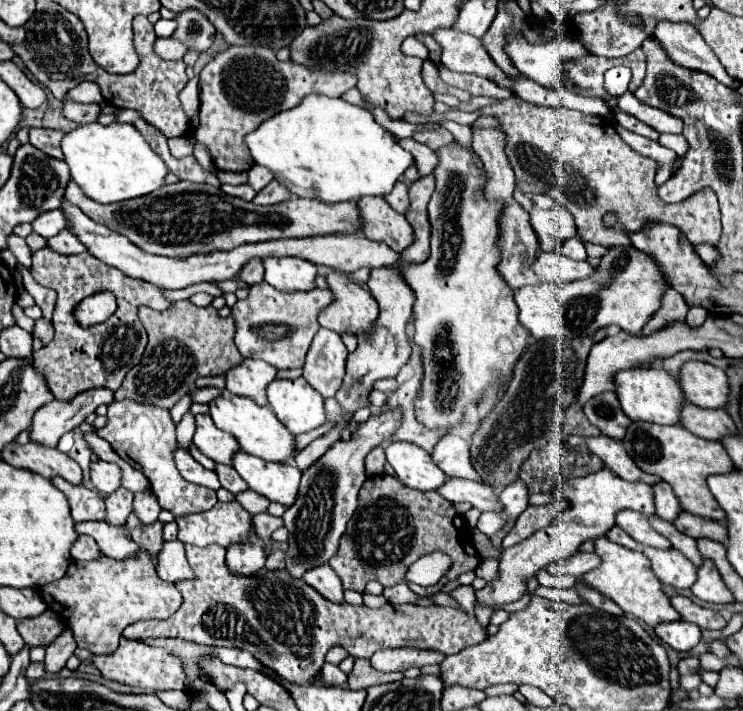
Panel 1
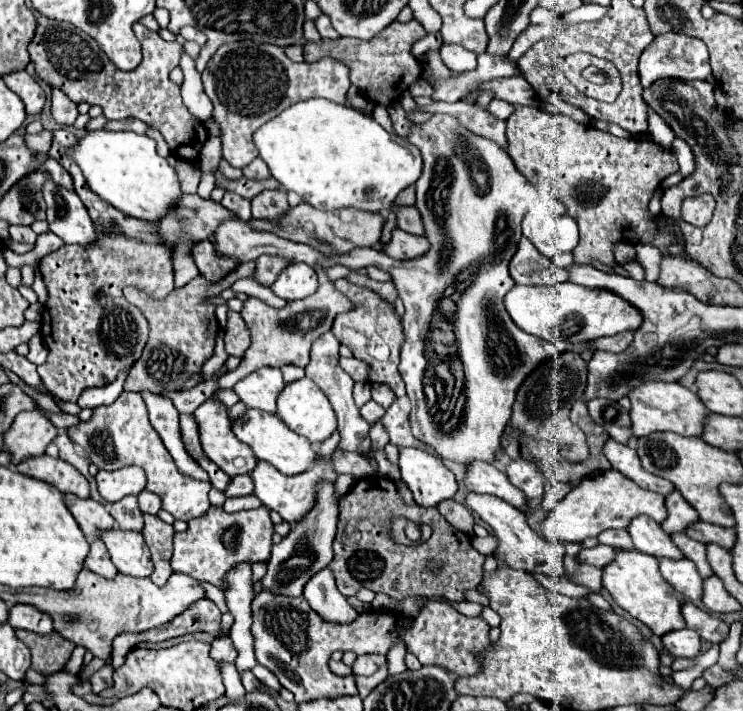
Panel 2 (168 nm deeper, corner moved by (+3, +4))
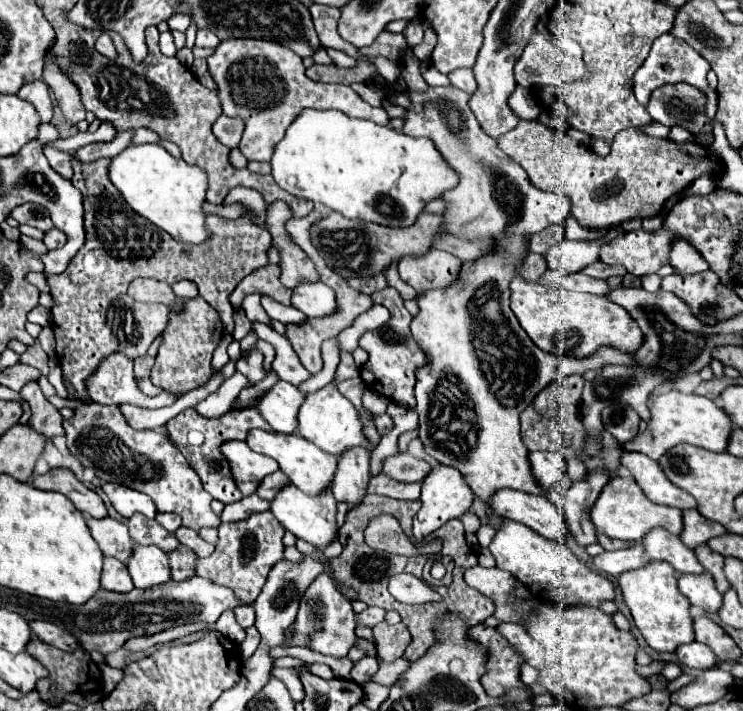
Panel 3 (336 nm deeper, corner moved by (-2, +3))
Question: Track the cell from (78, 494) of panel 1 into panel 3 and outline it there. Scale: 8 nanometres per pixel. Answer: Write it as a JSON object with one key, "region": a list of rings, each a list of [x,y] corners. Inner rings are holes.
{"region":[[[89,517],[87,525],[91,529],[93,539],[99,543],[99,547],[105,555],[119,559],[123,565],[129,563],[135,543],[133,543],[125,523],[119,523],[111,517],[105,517],[105,519],[91,519]]]}

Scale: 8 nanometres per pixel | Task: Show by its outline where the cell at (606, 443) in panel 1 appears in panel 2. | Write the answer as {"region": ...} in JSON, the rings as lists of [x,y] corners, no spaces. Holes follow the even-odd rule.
{"region":[[[608,438],[604,444],[604,456],[608,458],[608,462],[612,464],[614,470],[618,470],[626,478],[634,480],[640,488],[654,490],[662,496],[666,496],[668,492],[674,490],[672,482],[668,482],[666,478],[660,478],[660,476],[654,476],[642,468],[636,450],[630,448],[628,444],[620,444],[620,442],[614,442],[612,438]]]}

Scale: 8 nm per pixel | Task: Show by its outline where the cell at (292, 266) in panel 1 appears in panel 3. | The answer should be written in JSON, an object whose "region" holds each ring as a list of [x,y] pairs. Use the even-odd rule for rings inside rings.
{"region":[[[301,283],[293,289],[291,303],[311,319],[327,317],[337,311],[335,291],[325,283]]]}

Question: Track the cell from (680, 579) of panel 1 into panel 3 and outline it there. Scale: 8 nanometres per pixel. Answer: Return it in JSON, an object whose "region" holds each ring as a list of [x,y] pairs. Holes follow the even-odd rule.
{"region":[[[709,573],[701,575],[681,575],[679,577],[681,593],[691,601],[691,605],[699,605],[709,613],[717,613],[723,605],[723,595],[717,591],[715,581]]]}

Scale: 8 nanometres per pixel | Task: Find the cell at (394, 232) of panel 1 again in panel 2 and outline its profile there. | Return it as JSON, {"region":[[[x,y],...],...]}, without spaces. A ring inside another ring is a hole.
{"region":[[[394,228],[390,242],[384,244],[384,252],[396,260],[408,260],[408,258],[422,256],[428,248],[430,244],[424,236],[414,236],[400,228]]]}

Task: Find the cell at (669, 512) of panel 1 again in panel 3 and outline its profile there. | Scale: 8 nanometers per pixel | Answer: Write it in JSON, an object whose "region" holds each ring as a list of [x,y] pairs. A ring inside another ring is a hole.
{"region":[[[689,509],[689,511],[683,511],[683,533],[681,533],[681,541],[689,547],[689,549],[695,549],[699,545],[707,545],[709,539],[713,537],[721,537],[727,533],[727,529],[719,523],[711,523],[707,521],[699,511],[695,509]]]}

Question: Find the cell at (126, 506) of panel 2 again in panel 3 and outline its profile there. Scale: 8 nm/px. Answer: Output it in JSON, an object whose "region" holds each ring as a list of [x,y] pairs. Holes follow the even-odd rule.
{"region":[[[135,513],[127,521],[127,527],[129,527],[129,535],[137,545],[157,545],[165,553],[171,553],[181,545],[175,533],[169,533],[155,519],[147,519],[141,513]]]}

